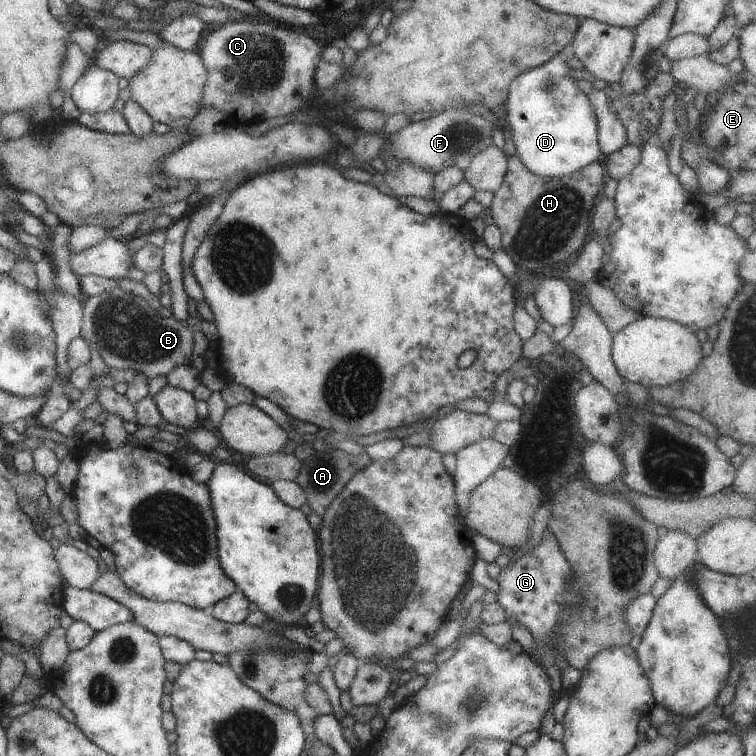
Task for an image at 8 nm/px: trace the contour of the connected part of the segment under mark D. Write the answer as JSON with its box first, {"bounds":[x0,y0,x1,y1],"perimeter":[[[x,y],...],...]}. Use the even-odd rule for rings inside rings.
{"bounds":[505,46,599,177],"perimeter":[[[565,46],[543,64],[518,74],[505,97],[505,121],[509,127],[514,153],[525,168],[542,177],[558,177],[580,169],[599,156],[596,141],[598,120],[594,108],[570,77],[572,69],[565,59],[571,55]]]}

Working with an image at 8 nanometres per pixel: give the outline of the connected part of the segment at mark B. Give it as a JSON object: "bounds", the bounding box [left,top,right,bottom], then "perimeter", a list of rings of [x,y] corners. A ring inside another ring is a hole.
{"bounds":[80,286,191,380],"perimeter":[[[118,286],[82,299],[80,336],[99,348],[99,356],[108,368],[133,370],[151,380],[155,376],[166,376],[171,367],[180,365],[191,355],[191,328],[173,316],[159,316],[156,306],[149,301]]]}

